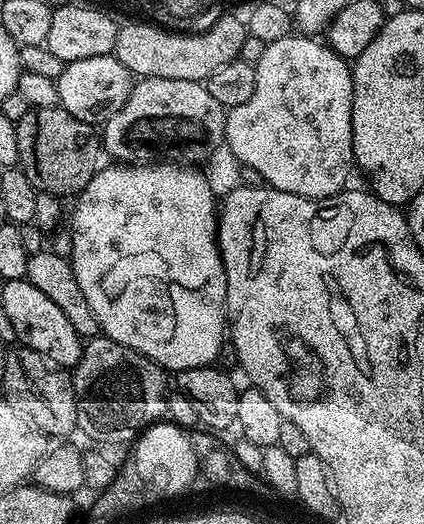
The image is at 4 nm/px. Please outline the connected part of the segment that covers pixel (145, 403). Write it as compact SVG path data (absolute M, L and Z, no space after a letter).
M104 336L90 338L84 343L81 358L72 367L73 391L77 397L77 430L85 433L93 444L132 443L142 431L166 417L166 371L147 356Z

